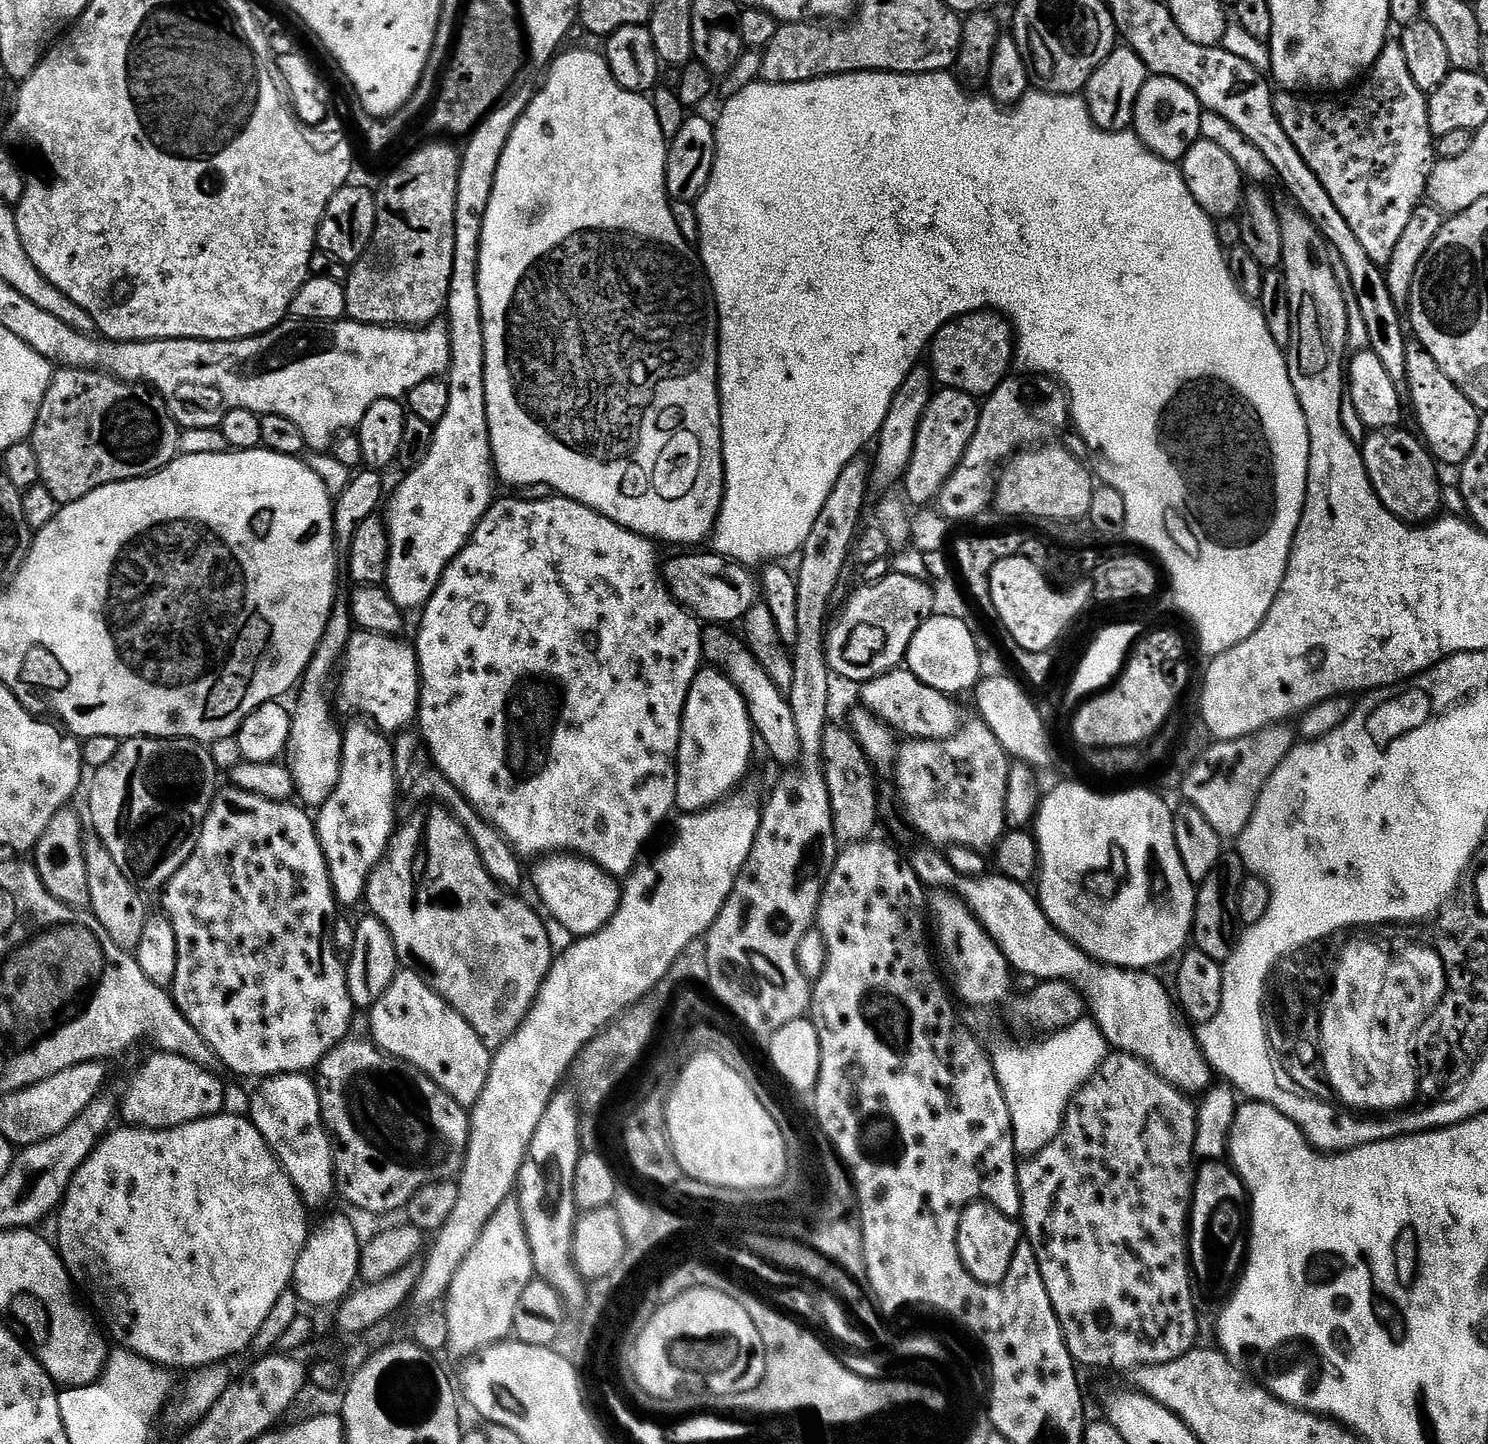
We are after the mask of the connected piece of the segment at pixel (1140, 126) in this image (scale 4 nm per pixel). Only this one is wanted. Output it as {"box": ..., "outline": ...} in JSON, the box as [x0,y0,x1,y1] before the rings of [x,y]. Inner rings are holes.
{"box":[1134,75,1201,162],"outline":[[[1149,75],[1142,86],[1142,94],[1138,94],[1138,102],[1134,110],[1134,131],[1144,143],[1145,148],[1169,162],[1183,161],[1195,140],[1201,139],[1200,100],[1185,84],[1174,78]]]}

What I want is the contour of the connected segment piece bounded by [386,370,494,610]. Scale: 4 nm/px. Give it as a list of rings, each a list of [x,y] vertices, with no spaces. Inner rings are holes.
[[[456,370],[447,377],[450,406],[442,422],[435,425],[432,433],[430,454],[422,466],[411,469],[400,484],[392,505],[388,508],[388,575],[386,587],[390,598],[402,610],[423,609],[440,585],[444,571],[471,538],[473,530],[480,525],[481,518],[487,514],[494,503],[492,480],[494,484],[494,465],[492,462],[492,443],[488,433],[488,410],[484,397],[486,376],[480,370]]]

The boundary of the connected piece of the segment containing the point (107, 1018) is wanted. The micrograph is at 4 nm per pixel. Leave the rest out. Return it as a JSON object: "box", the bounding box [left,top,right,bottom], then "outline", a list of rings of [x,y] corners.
{"box":[40,967,209,1080],"outline":[[[108,967],[106,978],[102,978],[84,1020],[80,1020],[80,1024],[72,1024],[68,1032],[61,1033],[58,1042],[44,1044],[44,1048],[40,1048],[40,1077],[43,1080],[80,1064],[107,1062],[111,1056],[122,1055],[139,1040],[149,1040],[157,1044],[160,1052],[174,1053],[201,1066],[209,1063],[207,1044],[176,1010],[176,1002],[171,995],[154,986],[146,974],[137,971],[133,976],[128,976],[124,968]]]}

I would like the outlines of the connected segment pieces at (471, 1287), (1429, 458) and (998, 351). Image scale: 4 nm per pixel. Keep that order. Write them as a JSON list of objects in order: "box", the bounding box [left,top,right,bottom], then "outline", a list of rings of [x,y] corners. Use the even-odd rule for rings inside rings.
[{"box":[442,1202,534,1356],"outline":[[[505,1202],[482,1230],[474,1250],[466,1254],[454,1282],[450,1282],[442,1311],[449,1327],[447,1354],[472,1356],[507,1341],[512,1336],[514,1314],[522,1298],[522,1290],[534,1279],[532,1255],[524,1233],[520,1209],[515,1203]]]},{"box":[1362,430,1446,522],"outline":[[[1376,430],[1369,435],[1372,437],[1368,441],[1363,441],[1362,451],[1368,477],[1380,501],[1397,518],[1405,522],[1431,521],[1441,515],[1440,503],[1446,495],[1437,461],[1421,441],[1407,442],[1407,436],[1398,433],[1396,430]]]},{"box":[930,310,1014,398],"outline":[[[991,310],[982,312],[970,312],[966,316],[960,316],[941,330],[930,345],[930,367],[937,385],[953,388],[959,392],[965,392],[977,398],[987,398],[1001,382],[1009,379],[1008,367],[1014,364],[1014,329],[1001,313]]]}]

